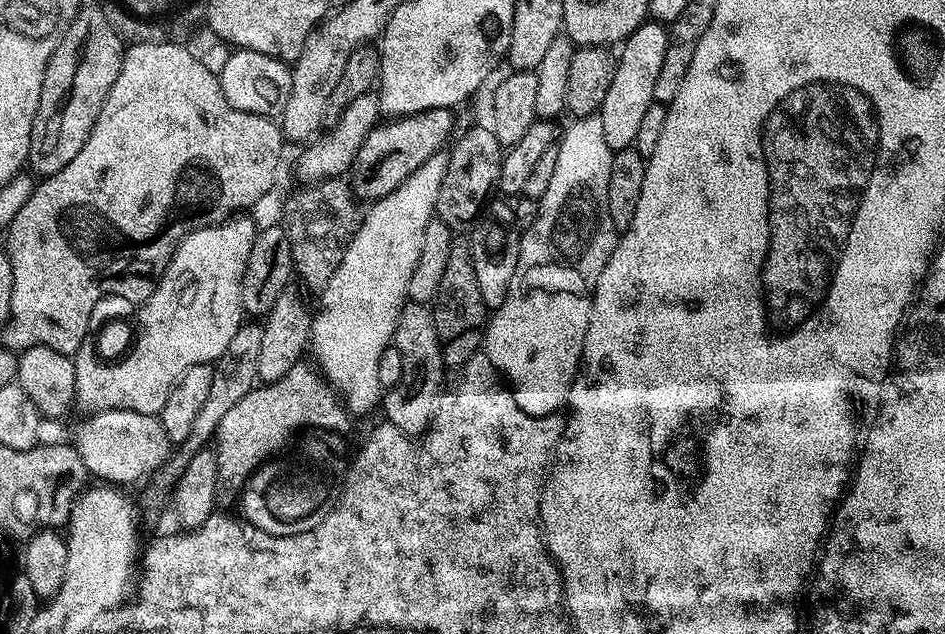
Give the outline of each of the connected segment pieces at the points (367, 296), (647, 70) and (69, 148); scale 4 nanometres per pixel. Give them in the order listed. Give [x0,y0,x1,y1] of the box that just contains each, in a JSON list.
[[310,151,449,413],[598,22,669,154],[27,7,126,177]]

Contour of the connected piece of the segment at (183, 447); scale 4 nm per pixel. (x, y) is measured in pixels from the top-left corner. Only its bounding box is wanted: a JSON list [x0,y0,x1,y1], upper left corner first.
[176,322,264,465]

